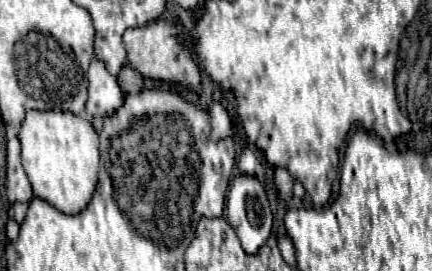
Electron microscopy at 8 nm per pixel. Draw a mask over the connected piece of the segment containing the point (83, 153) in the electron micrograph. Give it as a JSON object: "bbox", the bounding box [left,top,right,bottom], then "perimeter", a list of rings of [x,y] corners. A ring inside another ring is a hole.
{"bbox":[18,110,100,214],"perimeter":[[[30,110],[30,112],[26,112],[26,118],[20,126],[18,140],[22,146],[22,166],[32,184],[34,196],[46,200],[48,204],[52,204],[54,208],[58,208],[64,214],[82,212],[94,194],[94,188],[98,182],[98,168],[100,168],[98,134],[92,128],[92,124],[84,116],[74,116],[72,112]]]}

